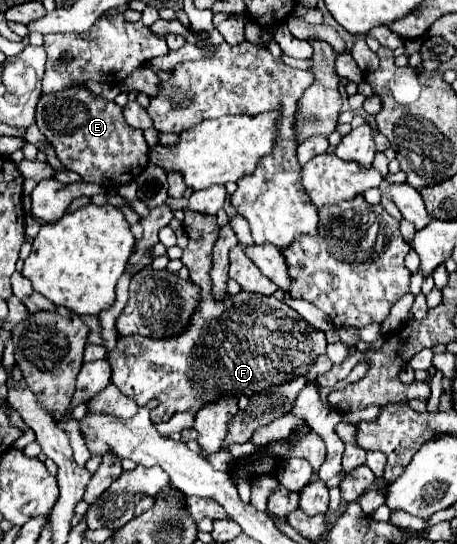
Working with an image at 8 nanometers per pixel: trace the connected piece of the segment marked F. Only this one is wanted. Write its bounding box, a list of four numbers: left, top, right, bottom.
[108,209,326,423]

